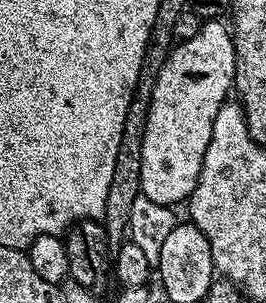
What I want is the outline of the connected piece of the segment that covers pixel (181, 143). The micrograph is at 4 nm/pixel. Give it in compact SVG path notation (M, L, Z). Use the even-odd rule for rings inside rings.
M207 21L202 24L198 33L188 40L176 42L167 55L165 65L161 65L161 73L157 77L157 85L153 85L152 104L149 105L148 120L145 124L144 144L141 145L141 194L149 201L160 203L163 206L171 207L175 203L182 204L191 198L193 189L197 185L197 177L201 177L201 165L205 161L205 149L209 149L209 137L213 137L213 121L217 121L217 113L221 105L228 102L233 91L235 82L235 41L232 32L223 24L223 21Z

